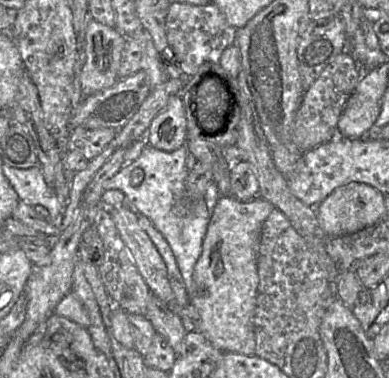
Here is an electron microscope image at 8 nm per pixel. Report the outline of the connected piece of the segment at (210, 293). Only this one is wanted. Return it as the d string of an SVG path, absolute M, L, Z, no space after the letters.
M220 196L211 213L202 252L193 271L196 285L194 296L190 299L200 314L197 330L218 350L242 355L255 355L255 334L253 315L256 305L258 277L258 256L261 231L273 205L260 196L248 201L239 201L233 196Z

